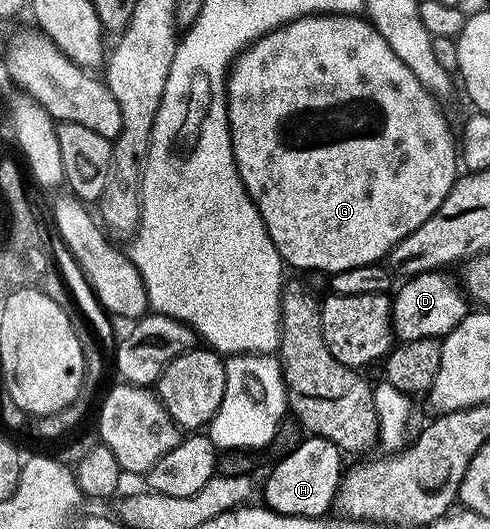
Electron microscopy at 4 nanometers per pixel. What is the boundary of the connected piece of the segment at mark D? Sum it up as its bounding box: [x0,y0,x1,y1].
[391,271,469,342]

